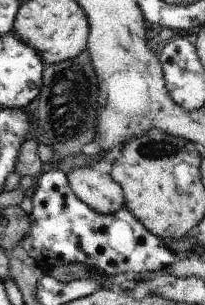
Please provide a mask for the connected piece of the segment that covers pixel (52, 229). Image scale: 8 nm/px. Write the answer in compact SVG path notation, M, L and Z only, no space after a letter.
M52 169L39 175L34 180L36 188L30 194L33 205L28 215L30 231L20 243L44 272L61 264L84 263L93 272L110 277L128 272L143 274L162 271L182 257L160 237L148 231L128 208L122 207L120 211L104 215L88 207L74 195L66 170Z

